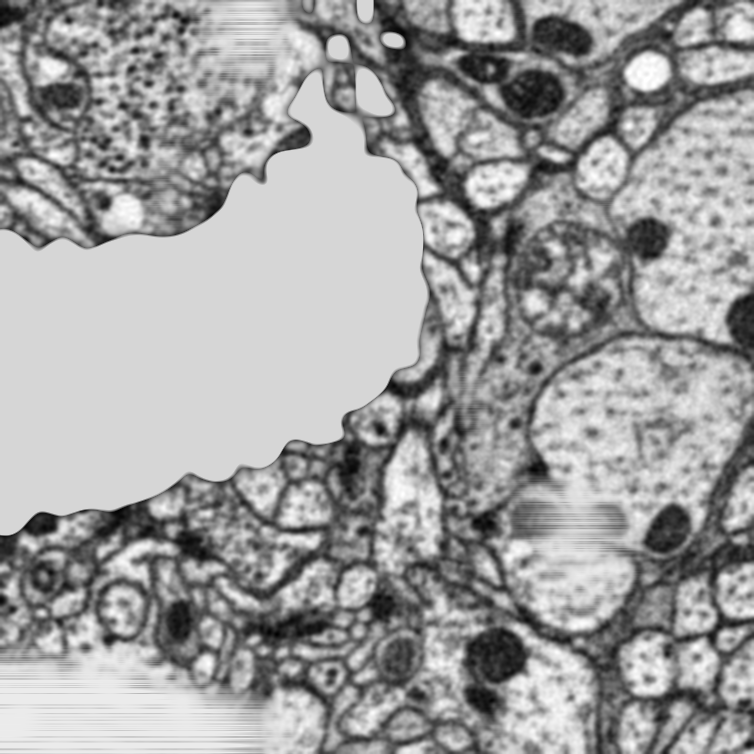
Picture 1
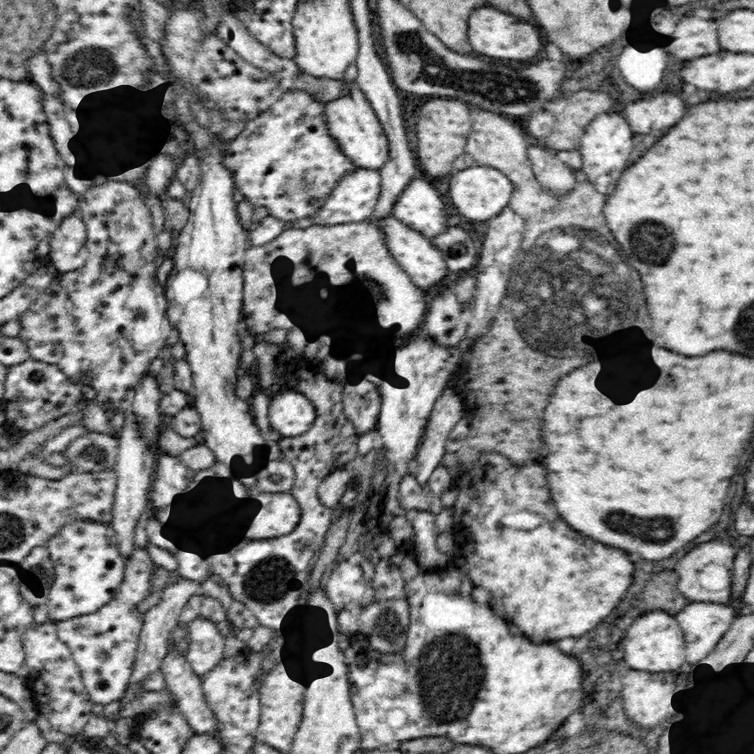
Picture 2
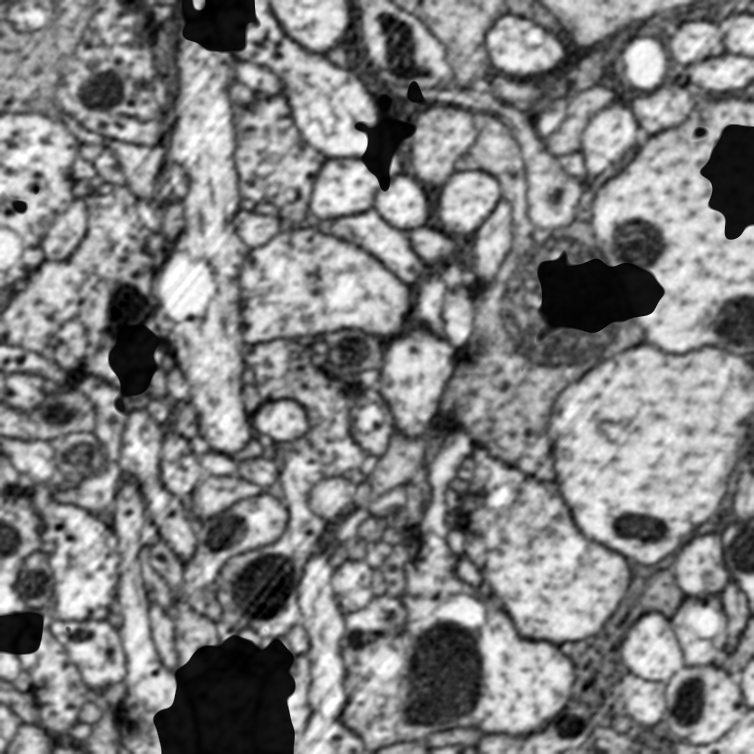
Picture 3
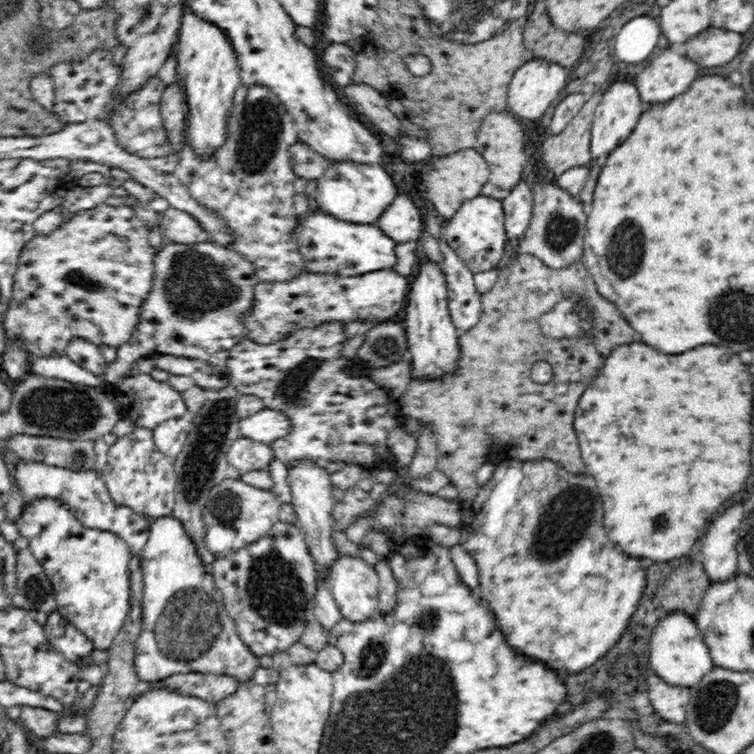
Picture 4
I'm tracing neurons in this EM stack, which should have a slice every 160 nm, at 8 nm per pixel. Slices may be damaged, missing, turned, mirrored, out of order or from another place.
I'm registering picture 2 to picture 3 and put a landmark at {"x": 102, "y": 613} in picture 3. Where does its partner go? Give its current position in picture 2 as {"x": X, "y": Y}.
{"x": 102, "y": 612}

